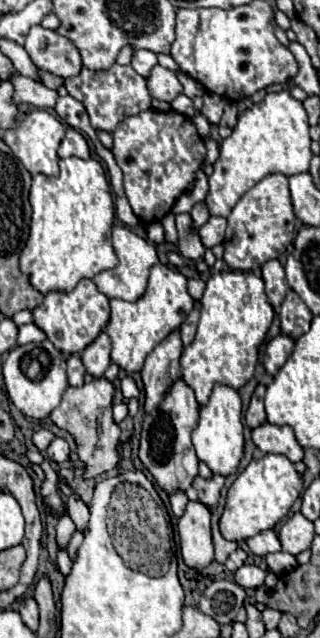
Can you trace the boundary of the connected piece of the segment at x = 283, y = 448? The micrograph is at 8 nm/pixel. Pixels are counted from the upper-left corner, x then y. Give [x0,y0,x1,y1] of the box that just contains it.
[252,422,304,462]

